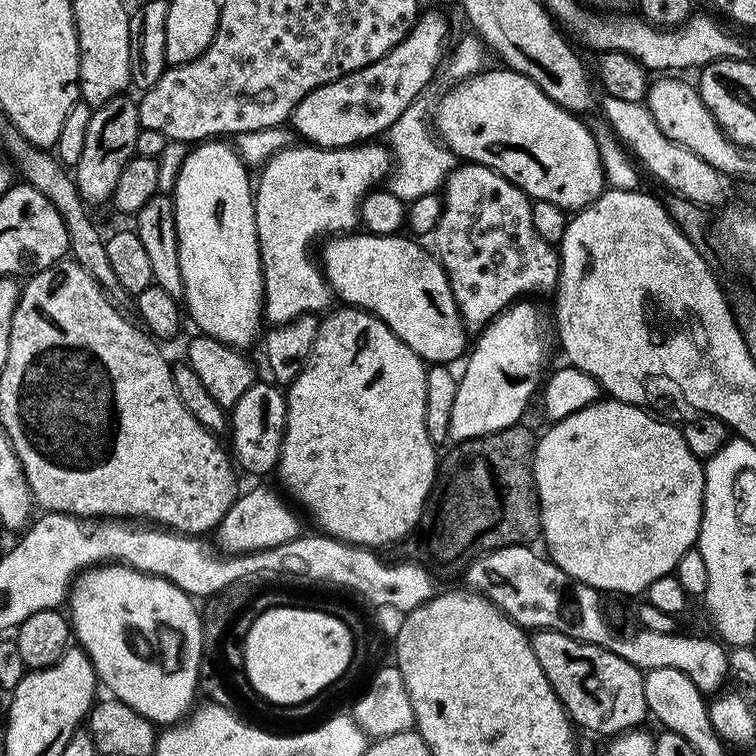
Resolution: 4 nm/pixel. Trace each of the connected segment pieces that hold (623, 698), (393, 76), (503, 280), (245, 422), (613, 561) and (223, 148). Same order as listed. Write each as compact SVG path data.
M536 630L530 639L542 674L546 674L554 694L577 729L585 728L588 732L601 732L604 738L613 738L639 729L643 720L649 719L644 672L626 662L626 658L618 658L618 654L610 650L575 640L561 632Z
M421 11L410 34L406 34L394 50L378 58L378 62L306 94L292 111L291 127L296 127L309 145L318 148L351 148L353 144L383 137L406 109L421 99L423 92L420 91L431 82L432 75L439 68L441 71L447 44L447 18L440 12Z
M471 162L461 163L453 168L448 179L442 185L442 199L444 201L444 209L440 215L440 221L434 233L436 239L436 248L434 247L435 255L438 257L440 265L443 266L445 272L448 273L448 281L452 287L452 293L456 299L456 305L460 310L460 316L464 320L465 325L469 329L483 330L512 304L516 303L521 298L531 297L531 292L548 292L551 293L557 287L560 278L560 257L557 249L551 244L547 244L542 238L538 238L538 230L534 230L534 214L532 213L532 200L525 194L521 188L514 186L502 174L498 174L492 168L487 168L481 164Z
M258 382L250 386L250 390L246 390L246 394L242 394L242 398L238 398L238 402L230 409L228 417L227 431L232 432L231 455L235 463L252 476L264 476L267 472L277 471L284 441L288 398L275 383L267 383Z
M601 399L588 408L570 414L564 420L557 420L544 437L537 439L532 453L532 473L536 479L536 492L540 495L540 530L542 544L545 544L547 555L568 576L578 582L595 588L601 594L621 592L624 596L636 596L647 593L651 584L658 578L675 573L678 558L692 548L697 547L700 538L700 523L704 513L704 464L686 446L686 438L679 427L663 424L651 411L636 408L632 404L623 404L621 400Z
M213 138L197 143L191 149L192 152L180 164L180 169L176 172L176 189L170 192L174 214L176 215L176 229L178 230L178 263L182 265L182 286L184 287L183 303L186 312L192 315L192 320L197 324L199 331L206 336L218 338L218 342L226 342L231 348L241 350L251 349L251 344L257 343L261 335L262 321L264 320L264 267L260 265L260 239L256 229L256 202L254 199L254 180L248 177L249 165L240 158L240 153L231 143L220 138Z

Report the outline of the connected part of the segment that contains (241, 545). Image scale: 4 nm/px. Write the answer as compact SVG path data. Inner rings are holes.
M252 488L249 492L241 491L237 495L230 510L226 510L216 532L221 546L224 547L221 549L225 553L264 552L267 548L280 548L284 544L300 539L302 535L301 513L279 491L277 492L272 488Z

